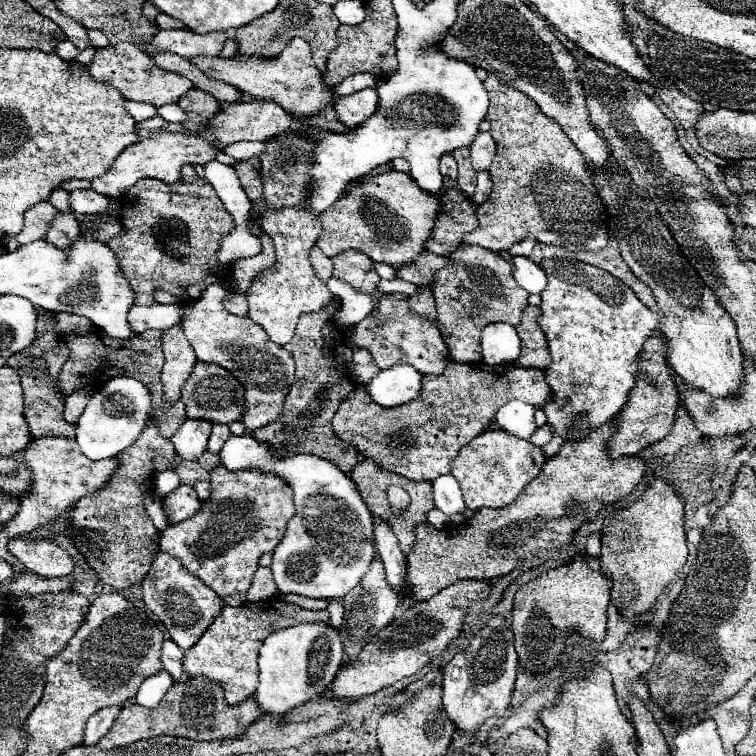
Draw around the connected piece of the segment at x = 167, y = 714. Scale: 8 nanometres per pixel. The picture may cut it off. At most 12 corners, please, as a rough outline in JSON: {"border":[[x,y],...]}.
{"border":[[208,677],[174,683],[154,709],[124,707],[102,749],[156,735],[234,738],[259,717]]}

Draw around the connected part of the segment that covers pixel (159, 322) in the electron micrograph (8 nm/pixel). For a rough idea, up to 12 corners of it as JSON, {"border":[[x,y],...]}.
{"border":[[134,305],[134,333],[166,331],[182,319],[180,305]]}

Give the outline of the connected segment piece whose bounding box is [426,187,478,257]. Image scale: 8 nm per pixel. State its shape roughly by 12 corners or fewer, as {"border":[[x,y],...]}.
{"border":[[444,189],[426,249],[448,257],[478,227],[472,203]]}

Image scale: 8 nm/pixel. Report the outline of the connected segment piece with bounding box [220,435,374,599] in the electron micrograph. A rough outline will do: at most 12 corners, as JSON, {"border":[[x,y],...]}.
{"border":[[232,435],[220,465],[280,465],[294,489],[270,567],[280,595],[344,597],[372,563],[372,513],[316,455]]}

